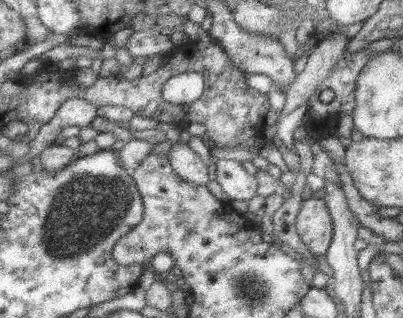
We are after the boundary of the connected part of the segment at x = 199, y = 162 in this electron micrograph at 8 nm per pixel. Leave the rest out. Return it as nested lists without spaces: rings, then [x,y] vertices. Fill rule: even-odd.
[[[175,143],[169,152],[173,167],[181,177],[197,183],[199,186],[209,185],[211,175],[209,175],[209,165],[200,153],[197,153],[190,145]]]

